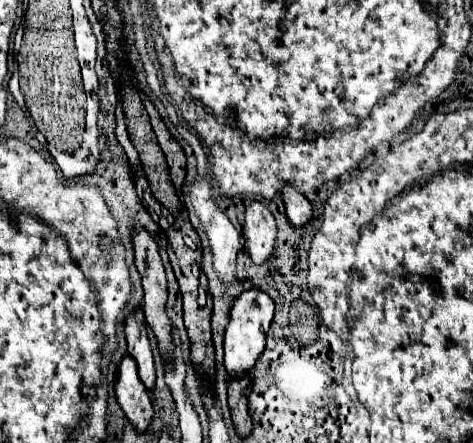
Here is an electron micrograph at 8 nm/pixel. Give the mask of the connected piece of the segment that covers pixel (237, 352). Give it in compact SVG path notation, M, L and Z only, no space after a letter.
M257 287L241 293L233 301L233 307L229 313L229 325L225 329L225 367L227 367L227 373L231 377L239 377L239 375L245 375L247 371L251 371L257 357L263 353L265 333L271 325L273 309L275 309L273 299Z

